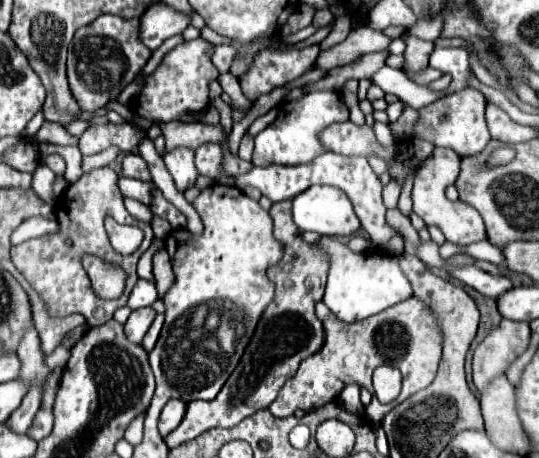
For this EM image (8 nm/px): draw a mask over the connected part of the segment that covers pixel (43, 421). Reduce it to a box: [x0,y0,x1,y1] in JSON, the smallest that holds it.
[27,374,59,442]

